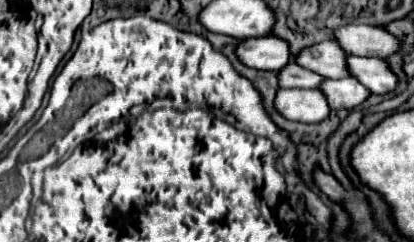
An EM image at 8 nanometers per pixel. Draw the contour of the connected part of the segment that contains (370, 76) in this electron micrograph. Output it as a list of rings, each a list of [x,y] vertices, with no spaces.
[[[347,56],[347,68],[349,74],[373,94],[387,94],[397,86],[397,76],[389,70],[385,60]]]

